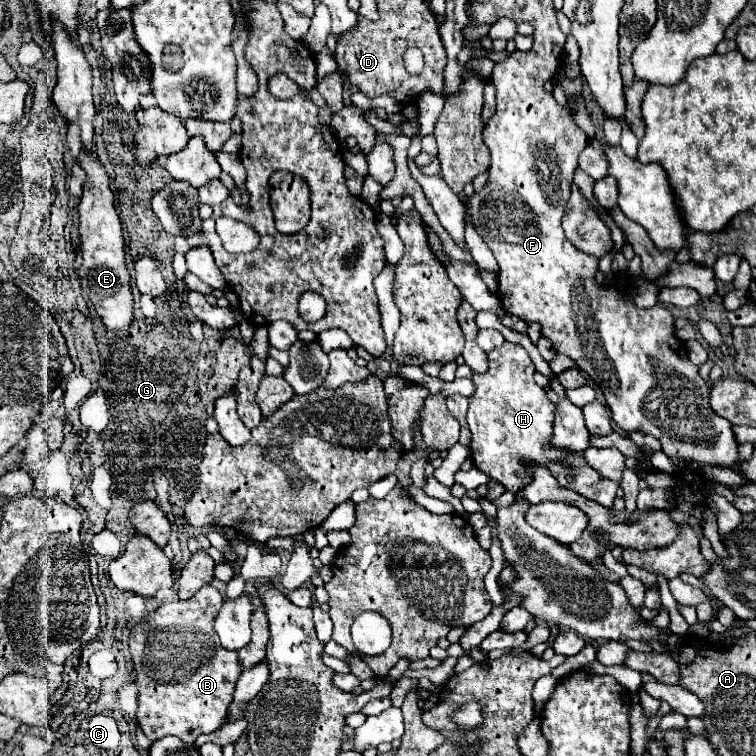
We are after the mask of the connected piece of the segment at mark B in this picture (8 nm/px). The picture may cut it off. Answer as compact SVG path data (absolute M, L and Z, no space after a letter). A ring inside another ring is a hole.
M208 585L188 601L162 603L132 629L130 653L138 685L136 723L150 741L174 735L184 743L194 743L198 735L212 733L228 721L228 705L242 665L236 651L226 651L214 635L214 619L222 601L224 597Z

